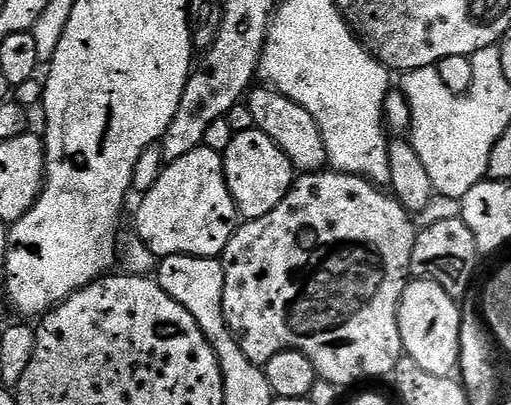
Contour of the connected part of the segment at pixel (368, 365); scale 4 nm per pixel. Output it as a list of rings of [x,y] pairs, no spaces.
[[[324,168],[314,172],[303,172],[296,177],[290,192],[265,216],[244,221],[232,234],[229,244],[224,248],[221,261],[225,268],[225,320],[239,341],[241,352],[249,356],[256,364],[266,364],[282,350],[296,350],[306,356],[313,364],[316,375],[331,382],[337,388],[344,388],[350,382],[359,382],[362,378],[383,378],[394,375],[397,364],[405,356],[403,341],[399,331],[399,301],[405,292],[411,273],[411,253],[417,233],[412,215],[386,189],[374,186],[363,178],[352,174],[341,174],[338,170]]]

